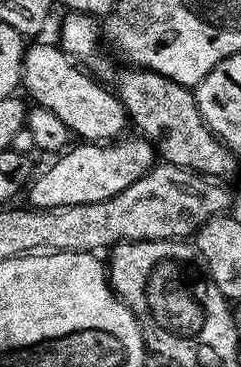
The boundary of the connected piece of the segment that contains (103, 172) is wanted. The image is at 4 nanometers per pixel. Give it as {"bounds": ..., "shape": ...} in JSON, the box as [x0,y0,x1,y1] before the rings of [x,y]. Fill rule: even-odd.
{"bounds":[29,133,156,207],"shape":[[[130,133],[105,143],[79,142],[61,152],[47,171],[39,170],[29,188],[29,206],[64,207],[88,205],[92,201],[104,201],[116,197],[120,189],[128,189],[132,181],[140,181],[144,173],[156,166],[156,152],[152,144],[137,133]],[[131,134],[131,135],[130,135]],[[130,135],[130,136],[129,136]],[[127,138],[127,139],[126,139]]]}

